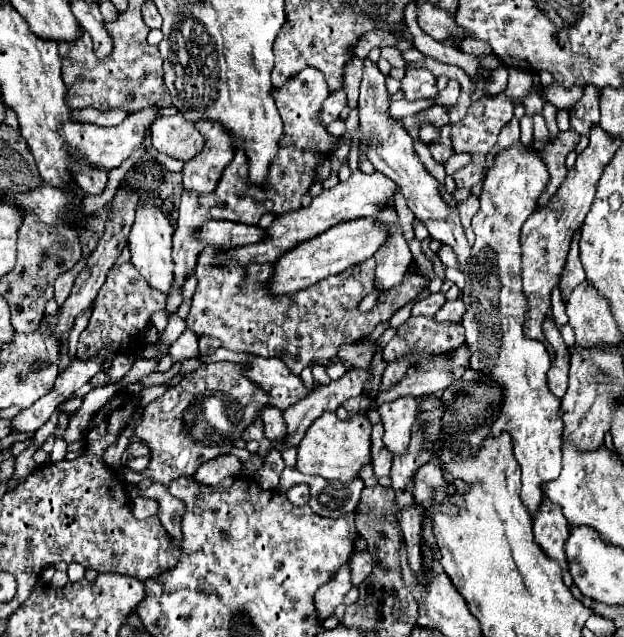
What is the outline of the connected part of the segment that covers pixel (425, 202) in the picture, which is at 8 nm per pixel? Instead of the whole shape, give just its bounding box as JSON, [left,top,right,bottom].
[359,60,471,270]

